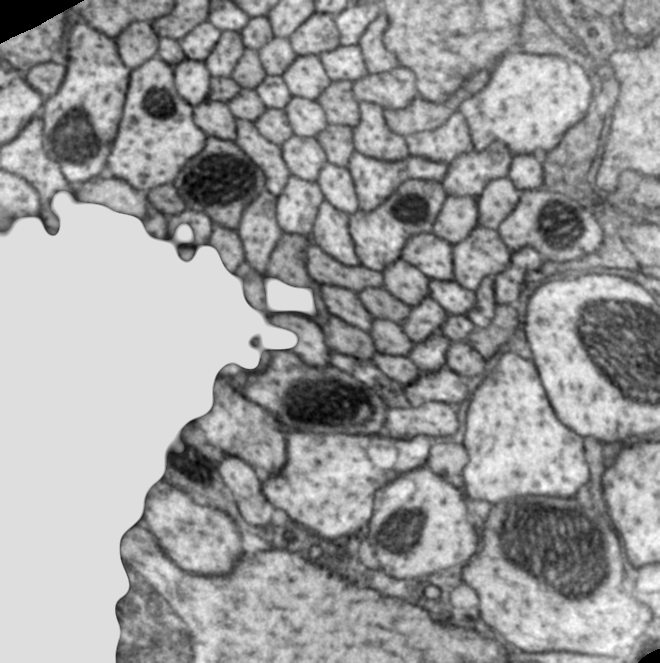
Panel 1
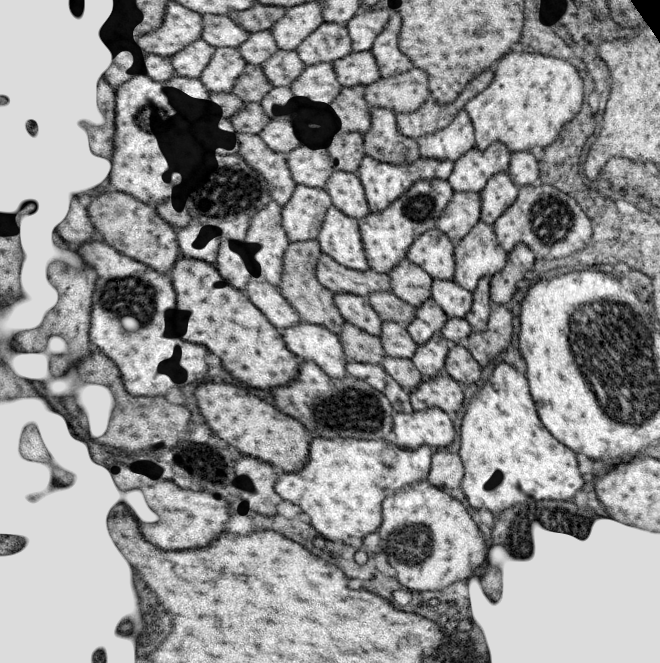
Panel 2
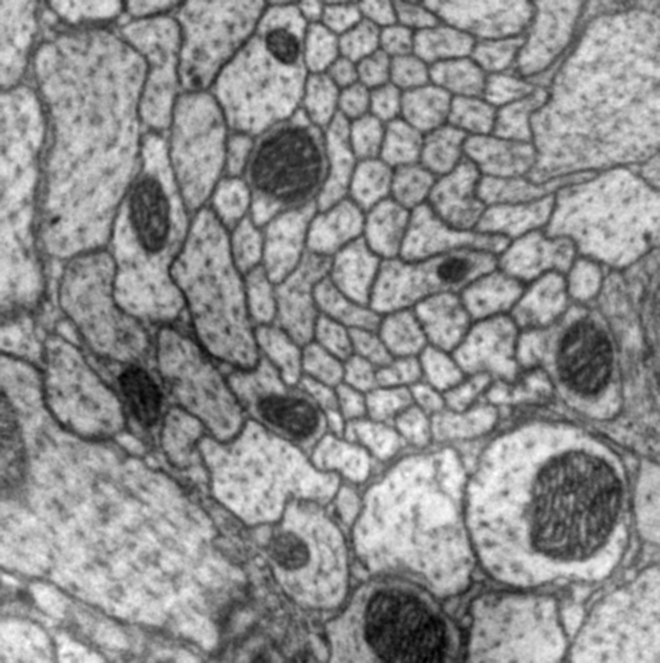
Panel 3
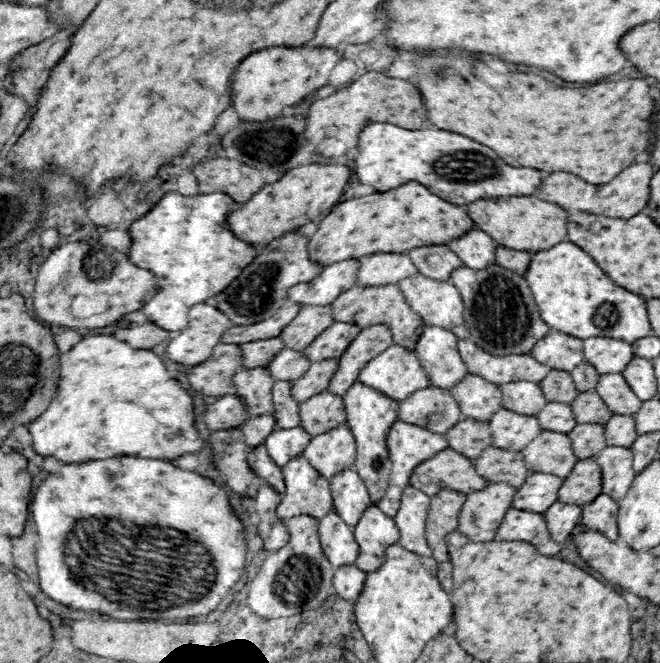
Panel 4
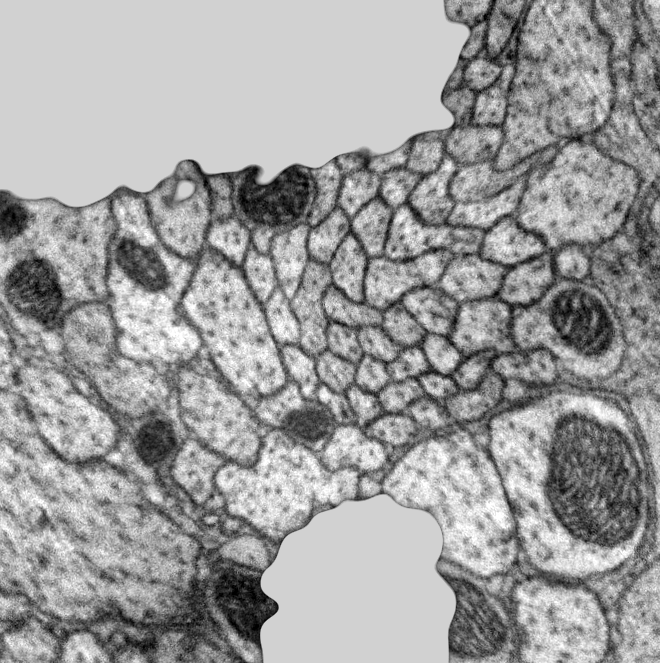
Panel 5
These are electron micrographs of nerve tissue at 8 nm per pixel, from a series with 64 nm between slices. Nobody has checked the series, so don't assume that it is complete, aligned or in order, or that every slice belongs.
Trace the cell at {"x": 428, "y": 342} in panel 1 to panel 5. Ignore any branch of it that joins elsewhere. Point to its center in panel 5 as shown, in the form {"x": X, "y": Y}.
{"x": 395, "y": 398}

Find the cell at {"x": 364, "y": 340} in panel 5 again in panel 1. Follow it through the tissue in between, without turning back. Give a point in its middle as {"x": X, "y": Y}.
{"x": 380, "y": 304}

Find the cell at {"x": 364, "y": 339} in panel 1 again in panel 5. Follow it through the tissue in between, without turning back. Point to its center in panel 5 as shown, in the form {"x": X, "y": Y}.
{"x": 338, "y": 374}

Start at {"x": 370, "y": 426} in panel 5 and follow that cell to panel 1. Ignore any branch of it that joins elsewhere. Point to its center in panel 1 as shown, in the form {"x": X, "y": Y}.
{"x": 444, "y": 386}

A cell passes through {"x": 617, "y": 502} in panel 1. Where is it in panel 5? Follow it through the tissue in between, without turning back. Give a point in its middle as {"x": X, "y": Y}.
{"x": 561, "y": 627}

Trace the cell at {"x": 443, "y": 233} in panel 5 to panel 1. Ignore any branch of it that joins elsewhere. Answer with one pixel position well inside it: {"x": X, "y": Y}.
{"x": 373, "y": 181}

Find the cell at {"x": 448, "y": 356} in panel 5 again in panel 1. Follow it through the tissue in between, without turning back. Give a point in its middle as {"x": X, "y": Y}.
{"x": 453, "y": 298}

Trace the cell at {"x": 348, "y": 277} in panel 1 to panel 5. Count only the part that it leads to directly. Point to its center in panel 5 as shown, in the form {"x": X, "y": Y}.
{"x": 337, "y": 308}

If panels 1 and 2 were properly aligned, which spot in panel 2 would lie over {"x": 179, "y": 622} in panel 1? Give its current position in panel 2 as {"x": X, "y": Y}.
{"x": 168, "y": 601}

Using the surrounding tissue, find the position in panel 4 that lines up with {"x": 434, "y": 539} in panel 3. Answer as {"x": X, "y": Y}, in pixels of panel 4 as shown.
{"x": 97, "y": 426}

